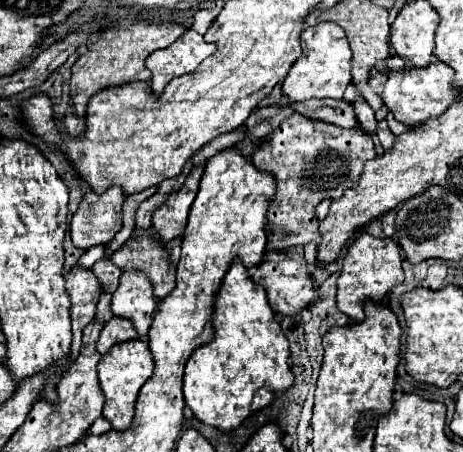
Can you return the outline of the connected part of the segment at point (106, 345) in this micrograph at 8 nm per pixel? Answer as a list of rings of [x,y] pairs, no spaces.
[[[113,316],[101,330],[101,336],[99,336],[99,342],[97,342],[97,352],[101,356],[107,354],[107,350],[113,346],[113,344],[119,344],[119,342],[127,342],[127,340],[133,340],[133,338],[139,338],[133,324],[127,320],[127,318],[117,318]]]

